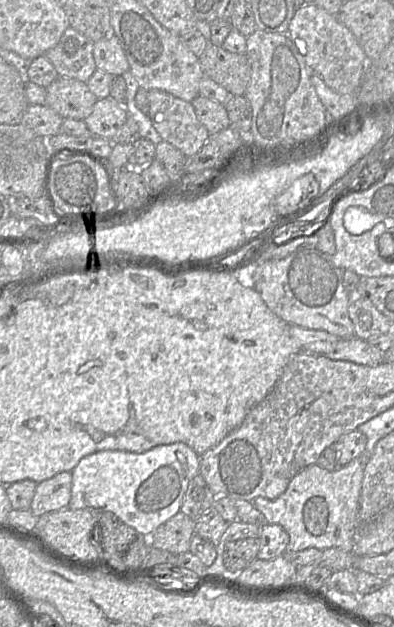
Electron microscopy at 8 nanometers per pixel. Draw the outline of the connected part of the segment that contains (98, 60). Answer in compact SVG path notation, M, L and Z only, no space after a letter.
M114 34L94 43L93 56L96 69L113 76L122 75L129 70L125 52Z

